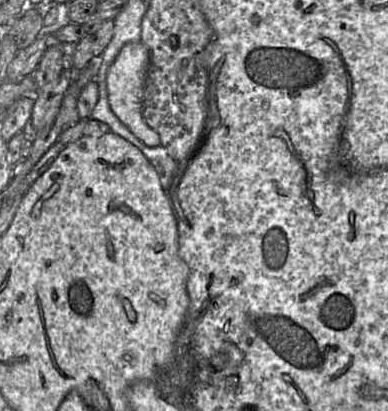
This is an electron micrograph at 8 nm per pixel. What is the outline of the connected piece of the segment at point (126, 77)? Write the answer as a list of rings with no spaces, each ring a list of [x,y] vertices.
[[[141,42],[125,44],[109,67],[106,76],[110,107],[119,120],[146,146],[161,145],[159,134],[147,125],[143,118],[143,95],[147,70],[150,64],[150,52]]]

